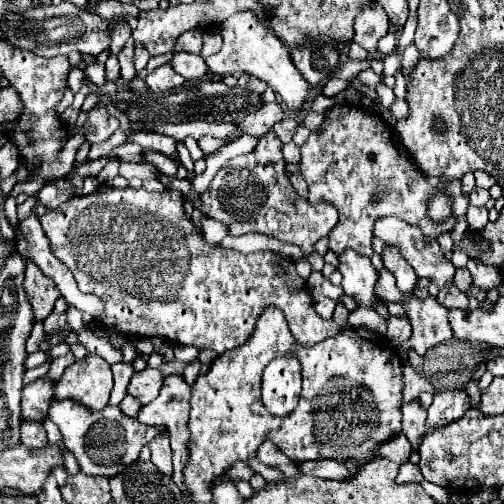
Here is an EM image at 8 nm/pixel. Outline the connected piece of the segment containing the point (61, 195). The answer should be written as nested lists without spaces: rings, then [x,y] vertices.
[[[46,184],[40,192],[38,192],[38,200],[46,206],[46,208],[56,208],[60,204],[64,204],[66,200],[74,198],[76,194],[70,190],[60,190],[56,184]]]

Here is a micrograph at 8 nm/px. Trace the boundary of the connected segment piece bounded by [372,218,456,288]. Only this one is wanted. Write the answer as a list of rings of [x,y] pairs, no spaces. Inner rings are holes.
[[[378,218],[372,234],[376,238],[382,238],[386,244],[398,246],[406,262],[420,278],[432,278],[438,288],[444,288],[448,282],[454,280],[456,268],[442,254],[436,240],[430,244],[424,242],[424,234],[418,226],[410,226],[398,218]]]

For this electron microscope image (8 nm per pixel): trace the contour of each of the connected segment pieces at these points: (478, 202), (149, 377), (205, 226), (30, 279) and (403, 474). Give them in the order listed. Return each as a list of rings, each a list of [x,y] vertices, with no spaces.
[[[474,188],[472,190],[472,194],[470,194],[470,204],[472,206],[486,206],[486,202],[490,200],[490,194],[488,194],[488,190],[484,190],[484,188]]]
[[[146,368],[144,372],[136,372],[132,376],[126,392],[130,396],[134,396],[140,402],[140,406],[146,406],[158,396],[158,392],[162,388],[162,382],[164,382],[164,378],[162,378],[160,370]]]
[[[206,218],[206,220],[200,224],[200,234],[202,234],[204,242],[216,246],[216,244],[226,236],[226,226],[222,226],[222,224],[212,222],[210,218]]]
[[[30,260],[26,262],[24,292],[32,306],[34,320],[40,322],[54,310],[54,302],[60,298],[60,290],[56,288],[56,284],[48,276],[44,276]]]
[[[412,462],[404,464],[404,466],[400,468],[398,476],[396,476],[396,482],[398,482],[398,484],[406,484],[406,482],[422,482],[422,480],[424,480],[424,478],[422,478],[420,468],[418,468],[416,464],[412,464]]]

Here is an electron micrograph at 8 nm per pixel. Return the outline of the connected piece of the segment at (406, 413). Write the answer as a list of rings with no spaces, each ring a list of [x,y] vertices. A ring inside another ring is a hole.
[[[412,400],[402,404],[402,434],[410,440],[412,450],[418,450],[422,444],[422,434],[426,432],[424,422],[426,422],[426,410],[422,408],[420,400]]]

